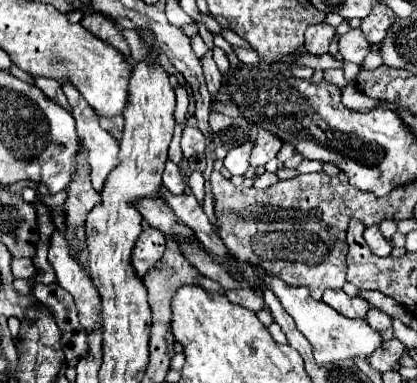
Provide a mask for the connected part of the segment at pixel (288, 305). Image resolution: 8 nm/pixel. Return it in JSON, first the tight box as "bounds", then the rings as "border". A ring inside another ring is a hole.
{"bounds":[264,276,384,366],"border":[[[266,276],[264,282],[268,282],[268,286],[272,286],[274,294],[280,298],[284,310],[294,318],[296,328],[312,344],[312,348],[314,348],[314,360],[316,360],[318,366],[324,366],[328,362],[338,362],[338,360],[354,360],[354,358],[364,358],[366,360],[376,350],[384,348],[380,332],[374,330],[374,328],[366,328],[366,320],[346,318],[346,316],[338,314],[332,306],[314,300],[308,294],[306,286],[292,288],[292,286],[286,286],[286,282],[280,282],[278,278],[272,278],[272,276]]]}

